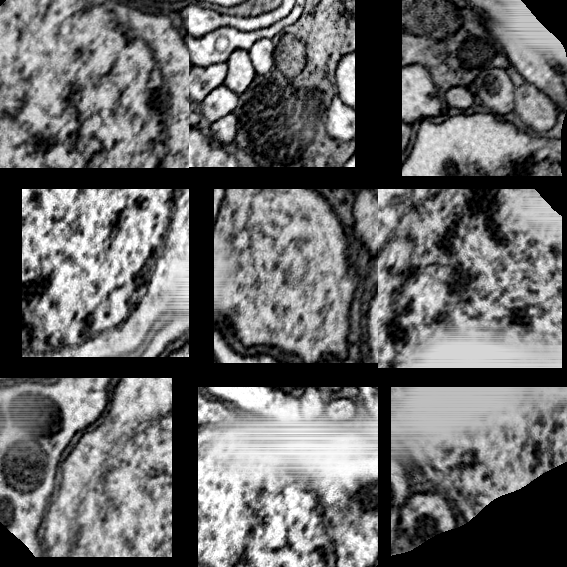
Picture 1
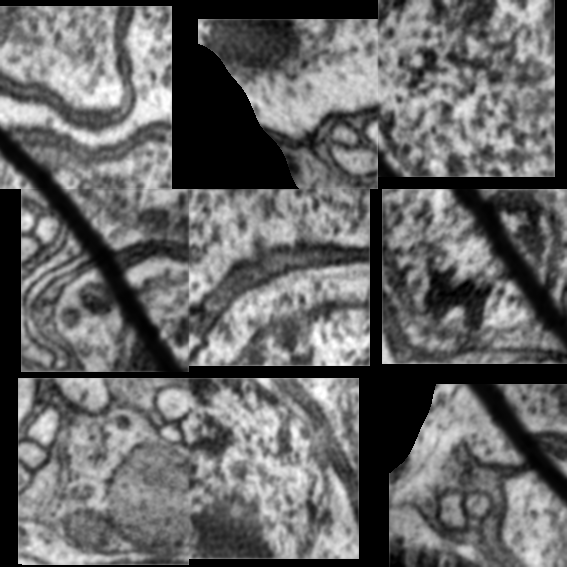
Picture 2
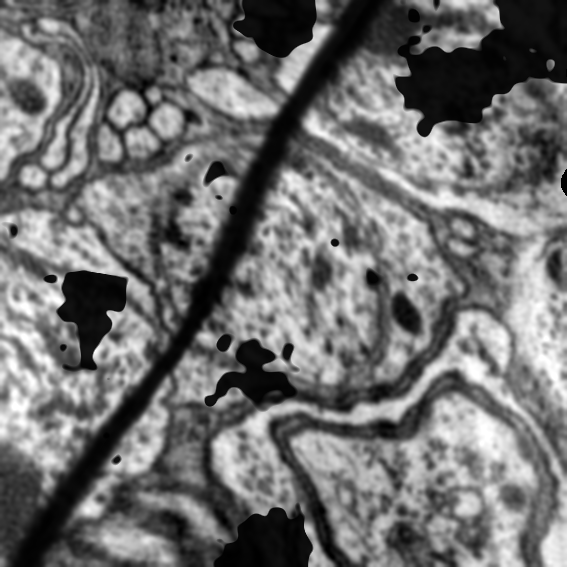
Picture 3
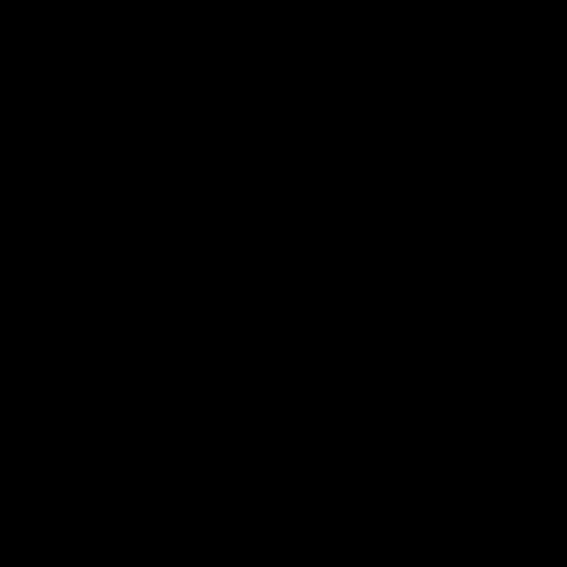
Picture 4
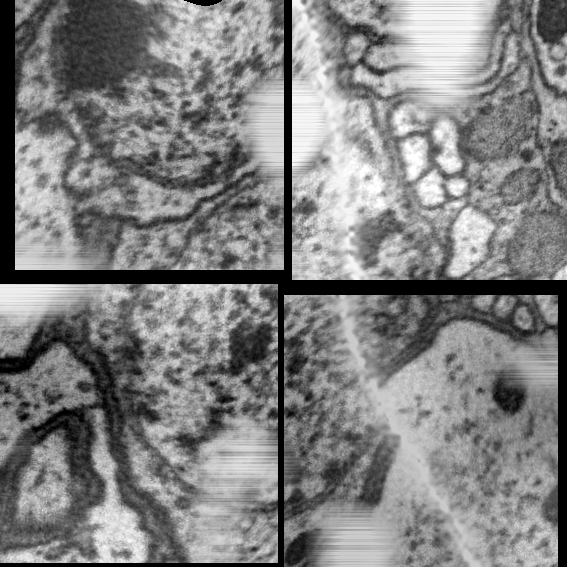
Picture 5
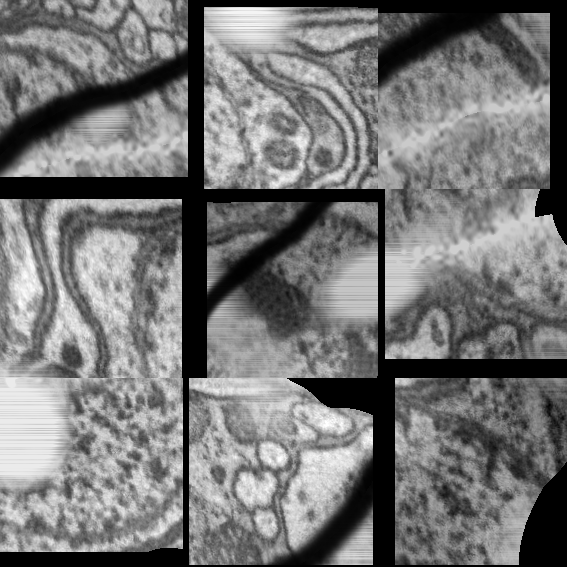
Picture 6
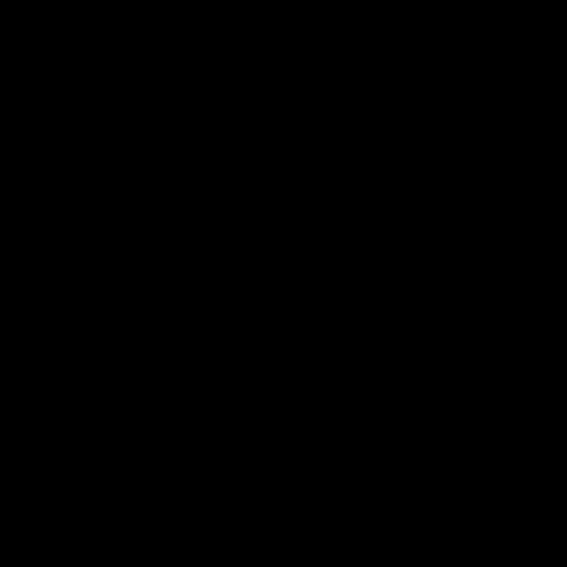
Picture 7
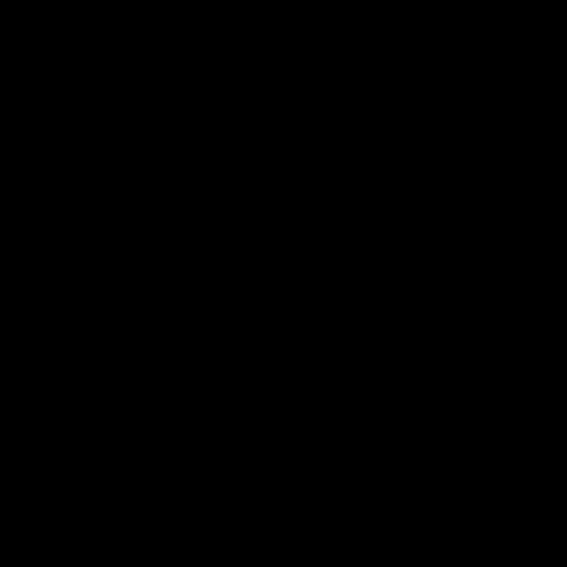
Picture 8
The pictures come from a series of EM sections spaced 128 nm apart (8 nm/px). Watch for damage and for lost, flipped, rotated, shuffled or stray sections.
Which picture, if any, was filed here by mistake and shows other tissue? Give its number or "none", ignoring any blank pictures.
none

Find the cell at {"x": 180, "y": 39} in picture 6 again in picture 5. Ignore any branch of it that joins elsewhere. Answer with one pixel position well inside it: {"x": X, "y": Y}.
{"x": 430, "y": 193}

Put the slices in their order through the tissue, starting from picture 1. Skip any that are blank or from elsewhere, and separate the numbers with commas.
1, 6, 2, 3, 5

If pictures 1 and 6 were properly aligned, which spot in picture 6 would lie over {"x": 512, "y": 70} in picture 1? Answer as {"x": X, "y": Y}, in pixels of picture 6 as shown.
{"x": 275, "y": 402}

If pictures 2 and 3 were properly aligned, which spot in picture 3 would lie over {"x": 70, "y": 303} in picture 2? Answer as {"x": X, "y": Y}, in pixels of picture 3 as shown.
{"x": 55, "y": 84}

